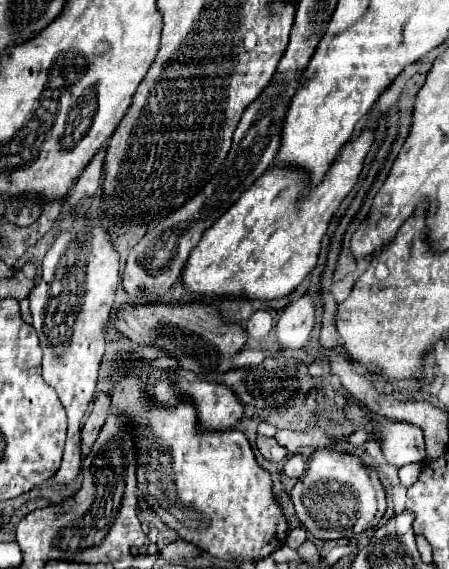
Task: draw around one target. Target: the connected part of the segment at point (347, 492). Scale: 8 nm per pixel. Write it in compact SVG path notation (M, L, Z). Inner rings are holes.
M330 447L316 449L308 457L308 469L296 481L290 497L300 523L322 541L350 539L376 527L388 507L386 491L378 479L378 473L358 457Z

